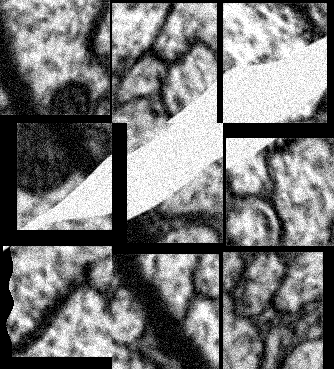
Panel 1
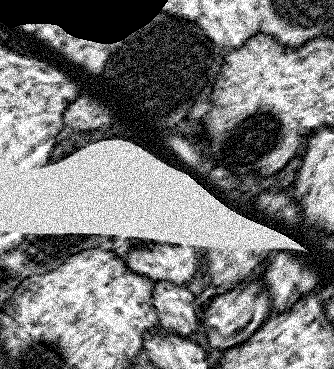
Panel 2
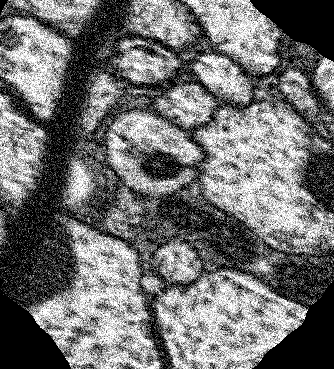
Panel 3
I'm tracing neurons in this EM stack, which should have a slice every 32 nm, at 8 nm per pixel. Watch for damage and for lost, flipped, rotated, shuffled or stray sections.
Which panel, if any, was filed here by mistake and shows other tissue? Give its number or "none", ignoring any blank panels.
none

